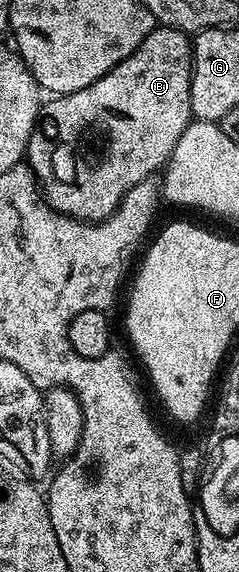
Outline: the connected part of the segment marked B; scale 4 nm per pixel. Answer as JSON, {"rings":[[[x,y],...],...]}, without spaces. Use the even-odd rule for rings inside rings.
{"rings":[[[157,26],[154,27],[153,32],[143,40],[141,45],[126,60],[116,64],[103,78],[91,82],[91,86],[83,86],[83,90],[57,94],[52,98],[46,99],[41,106],[41,119],[33,128],[27,149],[27,163],[32,168],[34,174],[36,174],[37,183],[45,199],[53,205],[58,213],[86,222],[105,220],[112,212],[116,212],[122,200],[124,200],[125,195],[130,190],[135,186],[139,186],[139,182],[150,179],[154,175],[152,172],[160,173],[164,169],[165,165],[169,162],[169,155],[173,153],[175,144],[179,142],[179,138],[183,134],[183,130],[187,130],[190,120],[194,119],[194,114],[191,110],[192,77],[193,45],[190,37],[177,28]]]}

